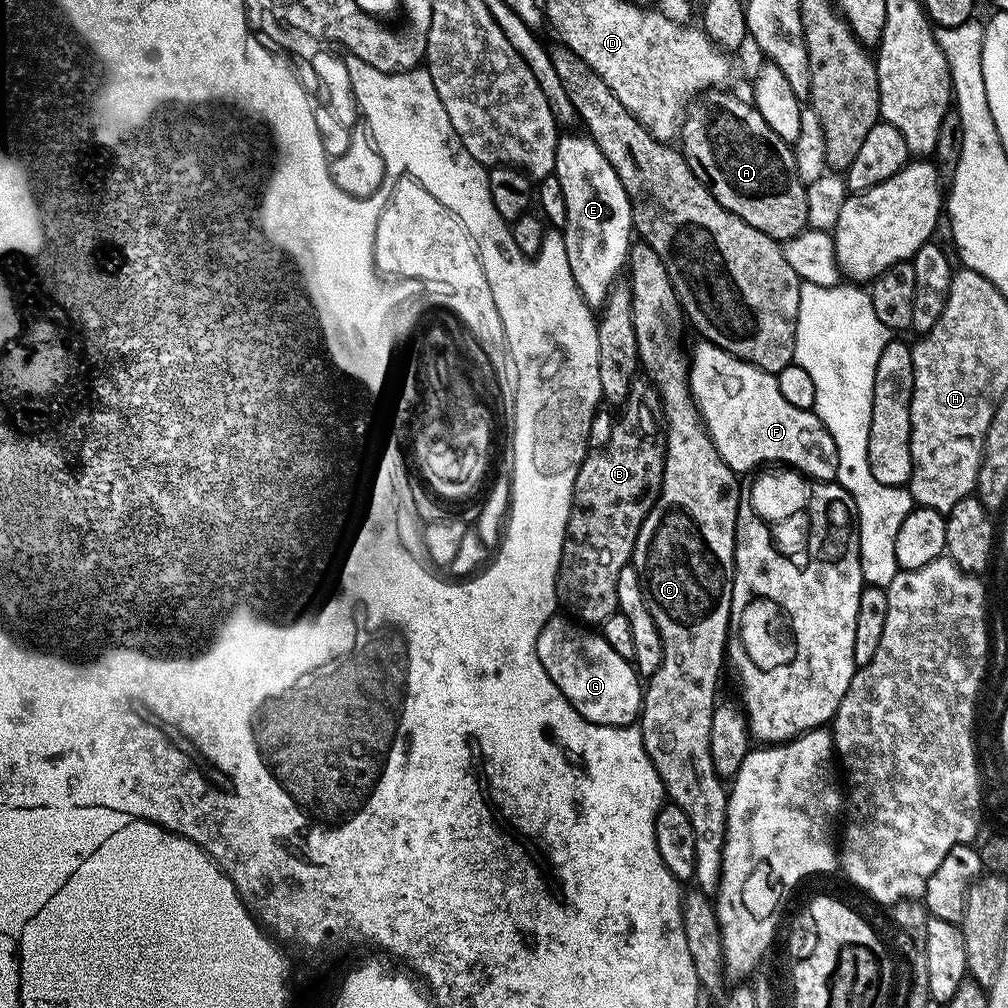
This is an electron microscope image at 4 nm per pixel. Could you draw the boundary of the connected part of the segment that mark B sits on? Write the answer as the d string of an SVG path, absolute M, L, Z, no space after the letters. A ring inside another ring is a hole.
M637 378L630 386L630 394L619 412L620 417L611 420L604 410L600 410L592 420L588 452L574 482L572 513L568 519L568 533L564 536L564 549L556 575L556 599L563 611L588 626L599 626L606 618L610 618L610 614L618 611L618 574L629 567L638 530L660 496L664 473L668 433L664 423L664 403L656 385L647 378Z

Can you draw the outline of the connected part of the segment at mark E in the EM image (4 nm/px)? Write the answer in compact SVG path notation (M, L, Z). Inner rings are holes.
M561 135L556 147L554 175L562 182L562 194L566 194L566 222L562 231L566 258L570 258L570 274L574 274L584 303L599 310L628 263L628 250L634 243L632 200L618 174L614 174L614 166L606 162L606 154L598 150L591 136L579 135Z

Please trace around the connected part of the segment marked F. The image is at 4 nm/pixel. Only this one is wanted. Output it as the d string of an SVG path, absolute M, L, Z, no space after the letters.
M708 341L698 342L693 346L692 352L690 351L689 384L701 420L722 462L726 462L726 466L730 466L730 470L737 474L748 471L751 473L761 466L780 465L787 466L789 469L797 468L798 471L812 476L808 478L816 482L835 481L838 470L837 446L834 445L829 432L825 430L823 422L817 418L815 411L796 407L787 402L782 395L781 387L778 386L775 373L746 363Z

